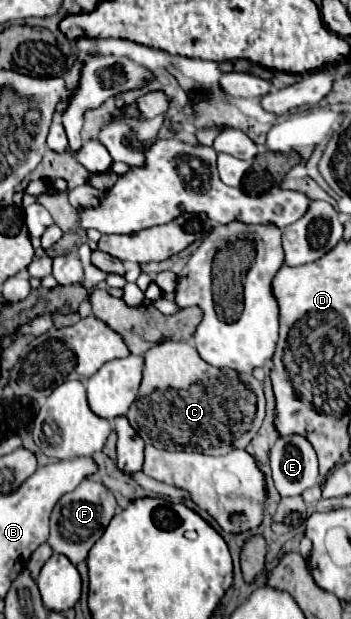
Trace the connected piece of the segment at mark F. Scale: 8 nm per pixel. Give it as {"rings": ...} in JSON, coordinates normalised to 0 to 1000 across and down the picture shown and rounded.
{"rings":[[[234,777],[217,793],[188,796],[160,813],[148,832],[142,832],[142,868],[137,877],[160,893],[188,897],[211,913],[239,906],[262,887],[262,880],[291,868],[296,855],[308,851],[313,838],[330,829],[330,806],[313,790],[302,790],[291,780],[274,777]]]}

